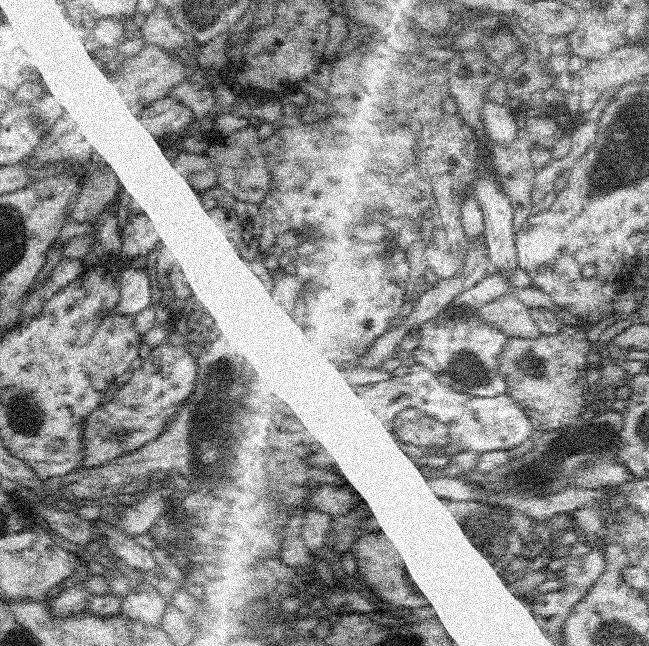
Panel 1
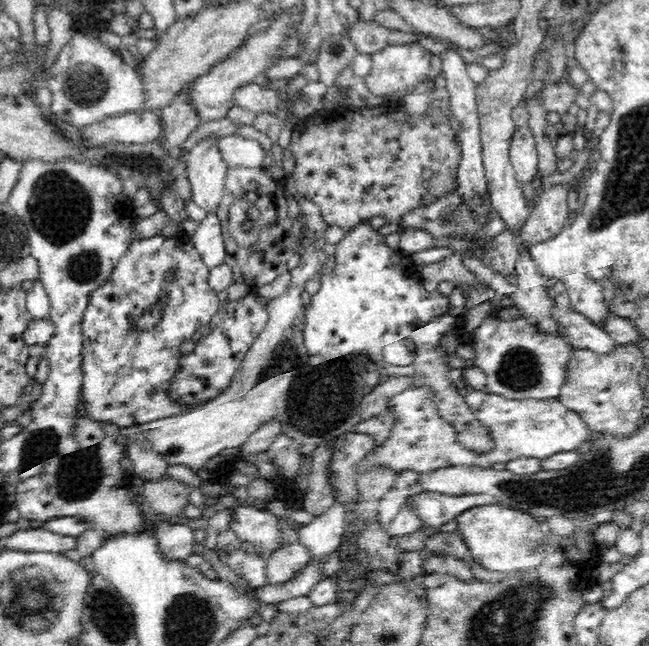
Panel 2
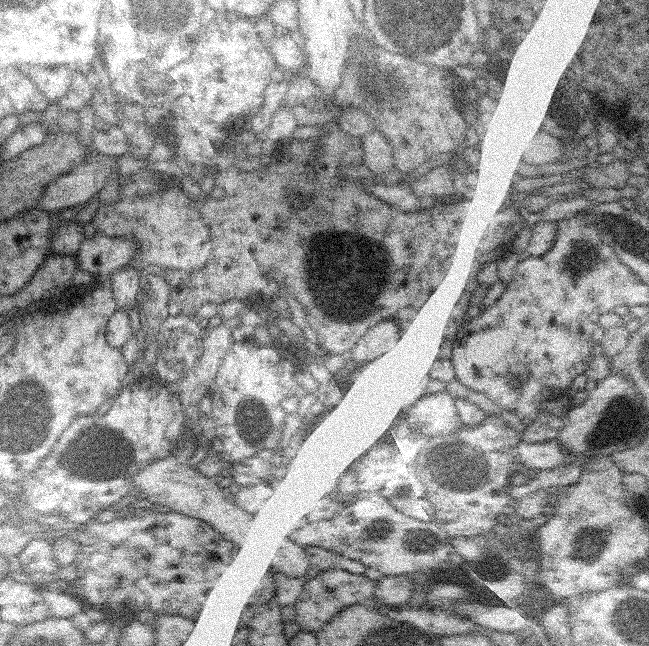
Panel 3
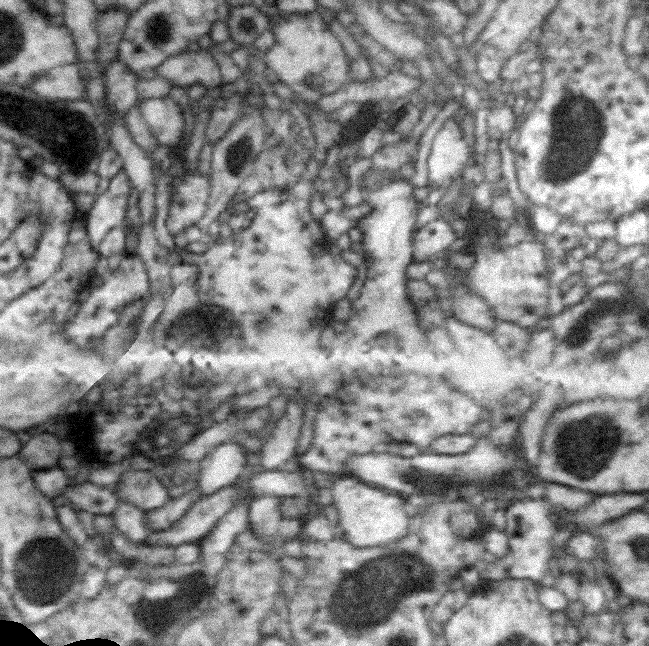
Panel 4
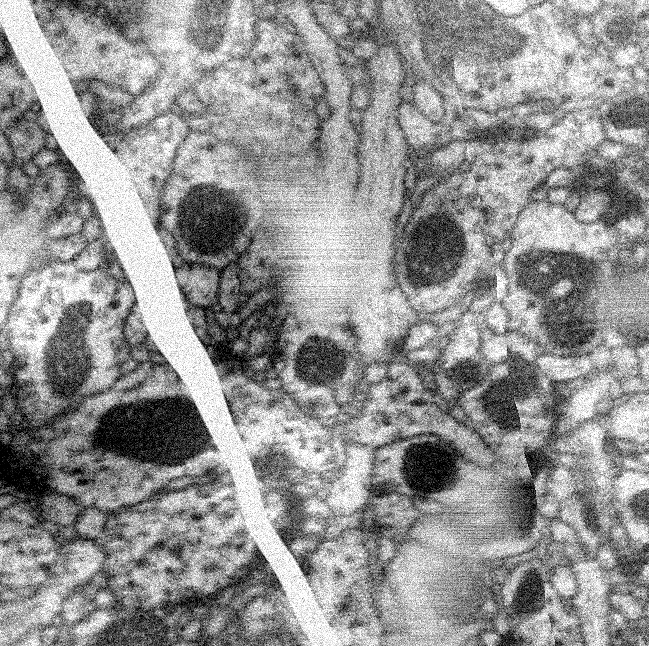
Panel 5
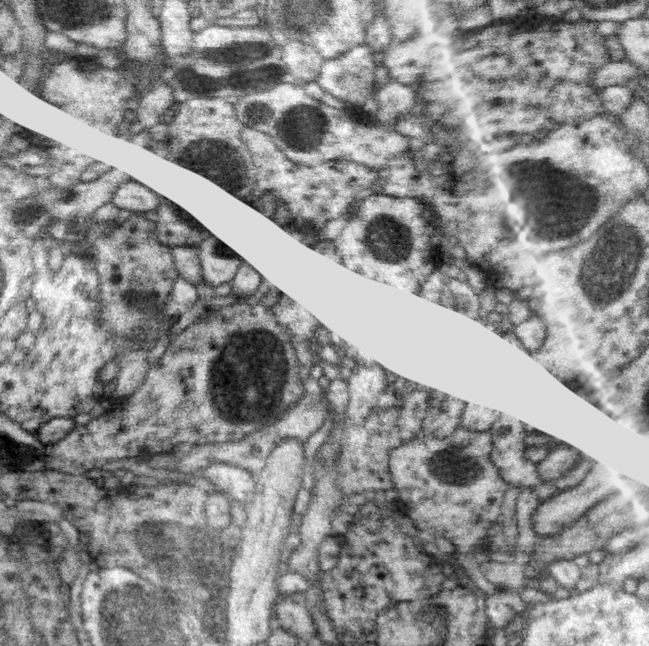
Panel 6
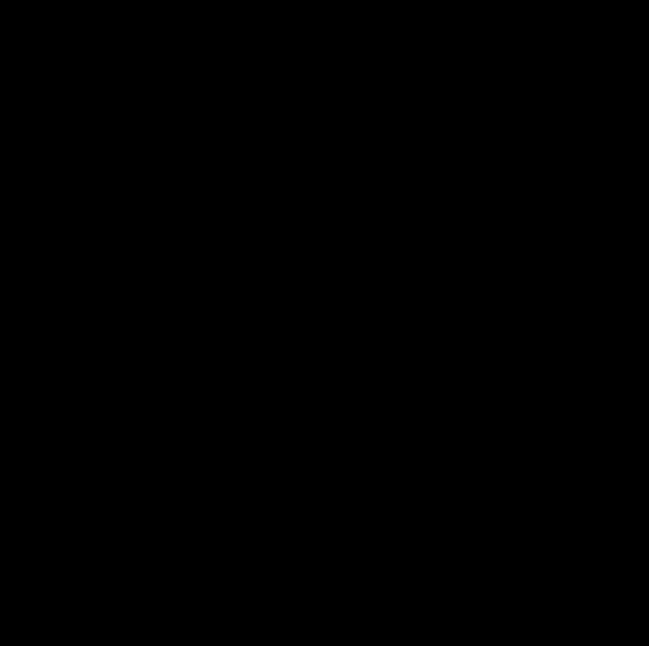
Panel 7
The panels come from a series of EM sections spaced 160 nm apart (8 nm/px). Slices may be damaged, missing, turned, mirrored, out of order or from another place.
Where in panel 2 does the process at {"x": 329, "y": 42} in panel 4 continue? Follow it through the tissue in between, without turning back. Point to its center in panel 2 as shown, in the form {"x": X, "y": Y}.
{"x": 398, "y": 70}

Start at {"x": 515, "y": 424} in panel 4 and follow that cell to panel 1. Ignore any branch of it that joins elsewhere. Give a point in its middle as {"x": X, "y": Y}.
{"x": 544, "y": 376}

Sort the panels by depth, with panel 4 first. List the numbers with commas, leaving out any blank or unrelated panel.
4, 2, 1, 3, 6, 5

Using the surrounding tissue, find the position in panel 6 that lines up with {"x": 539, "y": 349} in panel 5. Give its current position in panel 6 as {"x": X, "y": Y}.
{"x": 165, "y": 216}

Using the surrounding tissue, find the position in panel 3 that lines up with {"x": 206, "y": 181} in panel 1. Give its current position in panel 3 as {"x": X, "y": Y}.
{"x": 147, "y": 233}

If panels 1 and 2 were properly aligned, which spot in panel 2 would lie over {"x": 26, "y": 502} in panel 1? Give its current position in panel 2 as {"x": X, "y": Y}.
{"x": 126, "y": 458}

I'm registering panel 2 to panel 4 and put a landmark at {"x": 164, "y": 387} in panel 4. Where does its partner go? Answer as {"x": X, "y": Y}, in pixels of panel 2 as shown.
{"x": 286, "y": 426}

